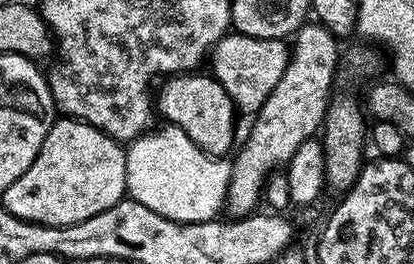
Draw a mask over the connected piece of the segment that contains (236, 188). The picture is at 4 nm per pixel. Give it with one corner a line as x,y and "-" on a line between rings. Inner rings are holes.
317,20
307,21
293,35
288,68
284,68
284,76
280,76
280,84
272,88
268,100
264,100
258,113
253,115
251,122
254,123
250,126
250,135
247,136
246,143
242,147
239,145
233,155
230,187
226,193
224,207
225,213
231,219
247,218
248,215
255,213
259,209
258,201
260,203
263,201
267,181
272,172
281,171
286,167
292,160
292,152
296,152
296,148
300,148
304,140
315,137
323,129
326,110
330,107
332,97
330,89
334,86
334,73
337,72
338,66
340,70
338,46
340,46
339,39
335,38
332,32
328,32
328,28
324,28

